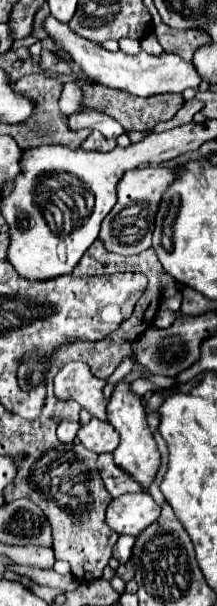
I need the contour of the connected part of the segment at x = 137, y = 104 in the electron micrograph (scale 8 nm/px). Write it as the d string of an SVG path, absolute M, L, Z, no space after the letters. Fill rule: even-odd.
M83 82L81 90L83 90L83 104L85 104L81 112L91 112L91 110L103 112L103 114L115 118L127 132L131 132L131 130L145 132L145 130L151 130L157 122L171 120L185 102L181 94L157 94L157 96L149 96L149 98L139 98L139 96L133 96L133 94L127 94L121 90L111 90L107 86L89 84L89 82Z

